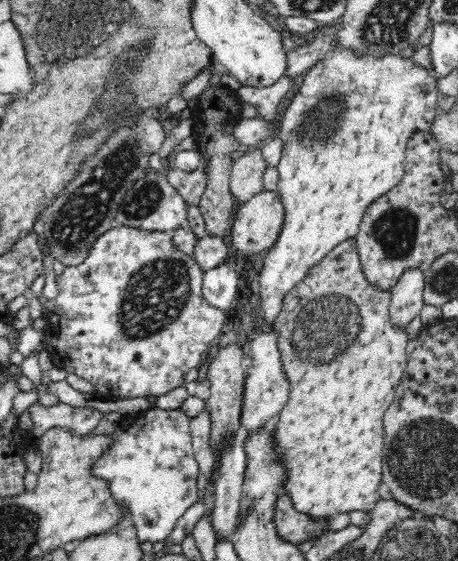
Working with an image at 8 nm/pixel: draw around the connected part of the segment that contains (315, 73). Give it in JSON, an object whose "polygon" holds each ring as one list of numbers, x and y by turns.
{"polygon":[[335,49,324,60,308,68,302,80,302,87,300,87,290,105,284,109,282,120,277,122,277,135,282,138,282,158,276,168,278,168,278,192,280,192,280,200,284,204,284,225,282,225,282,231,280,231,276,243,271,247,269,253,263,257,262,270,256,273,260,284,259,307,264,312,263,321,266,321,267,325,272,325,276,316,281,312,284,297,297,283,305,278,308,270,320,263,320,260,324,259,324,256,331,249,338,246,339,243,358,233,367,207,375,199,378,199,381,195,390,191,397,183,400,183,405,172,408,142,416,133,431,131,431,123,437,115,438,95,437,81,432,73,426,68,418,66,414,59,406,59,406,57,401,57,399,54,384,55,382,59,377,59,367,55,367,53,357,55,352,49]]}

